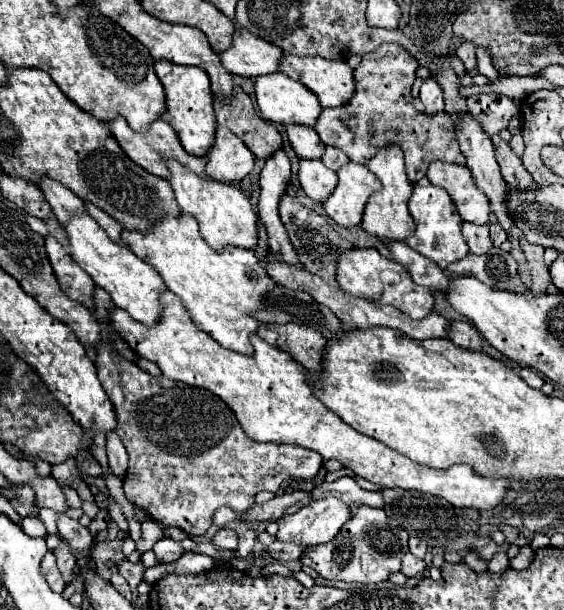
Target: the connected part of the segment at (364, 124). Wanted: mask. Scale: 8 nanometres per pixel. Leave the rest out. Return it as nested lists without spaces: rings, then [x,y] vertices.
[[[384,43],[372,53],[366,53],[362,57],[362,63],[354,69],[354,97],[338,109],[322,111],[314,127],[320,139],[326,145],[344,151],[350,161],[364,165],[384,145],[398,145],[406,159],[406,173],[410,183],[420,181],[432,161],[454,163],[460,153],[460,145],[456,141],[452,117],[446,111],[440,111],[436,115],[424,115],[414,109],[410,89],[416,79],[418,67],[420,63],[398,43]]]

